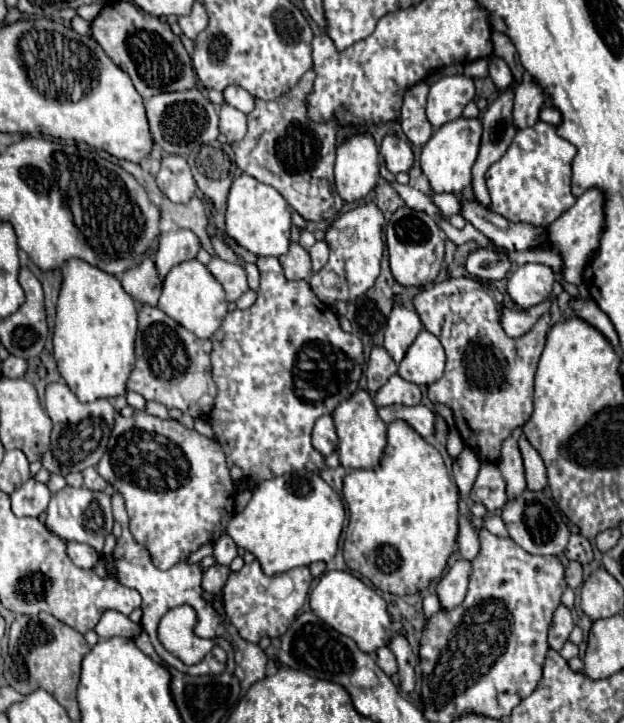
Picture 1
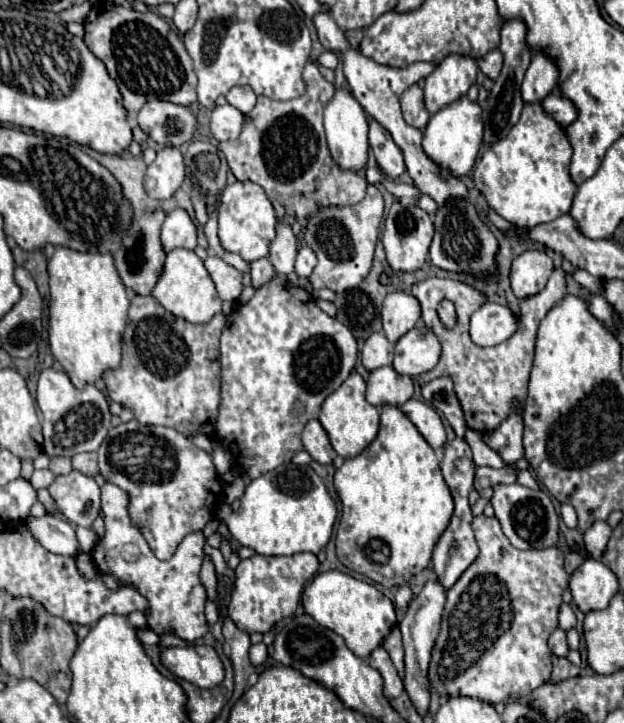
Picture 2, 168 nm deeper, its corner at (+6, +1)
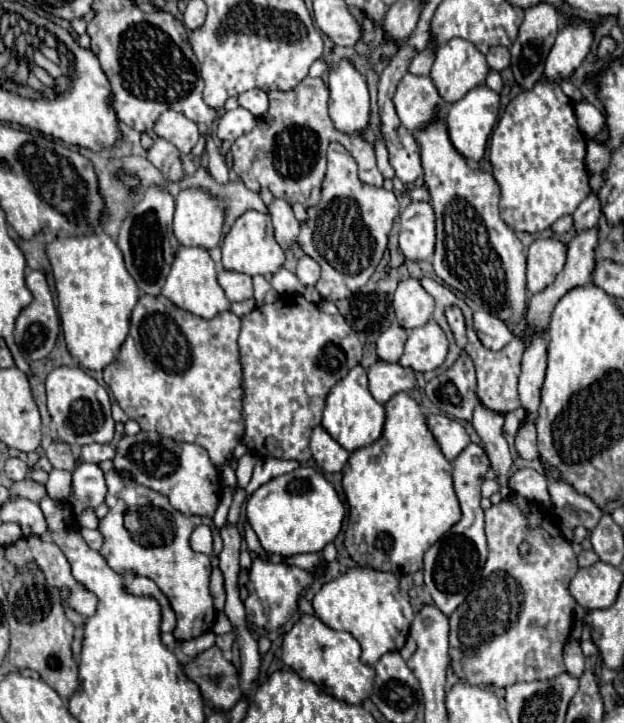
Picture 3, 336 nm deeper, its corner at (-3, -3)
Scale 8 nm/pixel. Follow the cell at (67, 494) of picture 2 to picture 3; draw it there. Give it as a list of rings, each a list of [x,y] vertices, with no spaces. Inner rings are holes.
[[[81,463],[73,471],[73,483],[71,483],[71,499],[69,505],[75,515],[97,509],[105,501],[107,485],[103,479],[103,471],[99,465],[93,463]]]

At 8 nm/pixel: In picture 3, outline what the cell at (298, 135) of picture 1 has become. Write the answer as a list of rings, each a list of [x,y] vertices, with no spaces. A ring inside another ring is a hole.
[[[305,77],[293,91],[269,91],[269,111],[257,119],[255,129],[249,135],[243,135],[231,145],[233,155],[233,171],[241,177],[245,187],[249,191],[259,193],[261,189],[269,189],[277,199],[285,199],[289,205],[301,203],[303,207],[313,207],[321,199],[321,183],[325,179],[325,165],[327,165],[327,147],[331,141],[341,143],[351,157],[355,159],[359,167],[359,179],[365,185],[383,187],[383,175],[375,167],[375,151],[371,145],[367,145],[361,137],[349,137],[339,133],[327,113],[327,101],[329,101],[329,87],[323,83],[323,79]]]

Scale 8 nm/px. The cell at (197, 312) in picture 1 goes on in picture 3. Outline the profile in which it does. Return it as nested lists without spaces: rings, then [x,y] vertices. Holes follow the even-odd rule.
[[[181,247],[175,255],[175,261],[171,265],[171,273],[163,285],[163,297],[167,297],[173,305],[177,305],[183,311],[189,311],[193,315],[199,315],[203,319],[211,319],[223,311],[229,311],[229,299],[225,299],[225,293],[221,291],[217,283],[217,269],[213,259],[209,257],[209,251],[201,247]]]

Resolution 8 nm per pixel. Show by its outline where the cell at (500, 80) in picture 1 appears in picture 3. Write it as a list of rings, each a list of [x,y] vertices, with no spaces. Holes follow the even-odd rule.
[[[491,47],[487,53],[487,63],[493,71],[501,73],[509,67],[509,49],[507,47]]]

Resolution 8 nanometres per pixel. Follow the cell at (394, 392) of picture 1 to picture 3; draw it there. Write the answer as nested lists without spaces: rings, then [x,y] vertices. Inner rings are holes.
[[[377,361],[369,369],[369,391],[377,403],[385,405],[393,395],[415,389],[413,369],[405,369],[399,363],[381,363]]]

